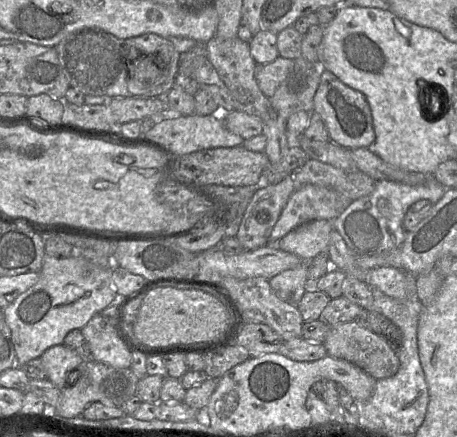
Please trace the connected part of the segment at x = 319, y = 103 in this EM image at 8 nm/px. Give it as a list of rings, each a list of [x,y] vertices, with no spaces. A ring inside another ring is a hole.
[[[322,69],[319,86],[313,102],[312,113],[317,113],[322,118],[328,130],[330,141],[349,150],[372,147],[375,141],[372,113],[365,96],[360,91],[350,88],[341,82],[332,72]]]

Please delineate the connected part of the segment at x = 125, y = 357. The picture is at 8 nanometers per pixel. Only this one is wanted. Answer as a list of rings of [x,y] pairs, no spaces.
[[[95,314],[81,332],[89,344],[91,359],[114,368],[130,368],[132,353],[119,338],[112,319]]]

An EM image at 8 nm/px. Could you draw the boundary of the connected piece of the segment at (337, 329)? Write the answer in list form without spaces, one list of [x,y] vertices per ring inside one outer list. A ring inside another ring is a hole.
[[[358,321],[328,325],[328,333],[324,341],[327,355],[344,359],[369,374],[375,380],[391,377],[399,369],[399,359],[388,341],[362,326]]]

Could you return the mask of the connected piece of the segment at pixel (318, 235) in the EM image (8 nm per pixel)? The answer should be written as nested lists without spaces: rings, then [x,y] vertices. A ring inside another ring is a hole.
[[[328,220],[305,223],[282,237],[276,246],[309,262],[317,255],[327,252],[333,225]]]

